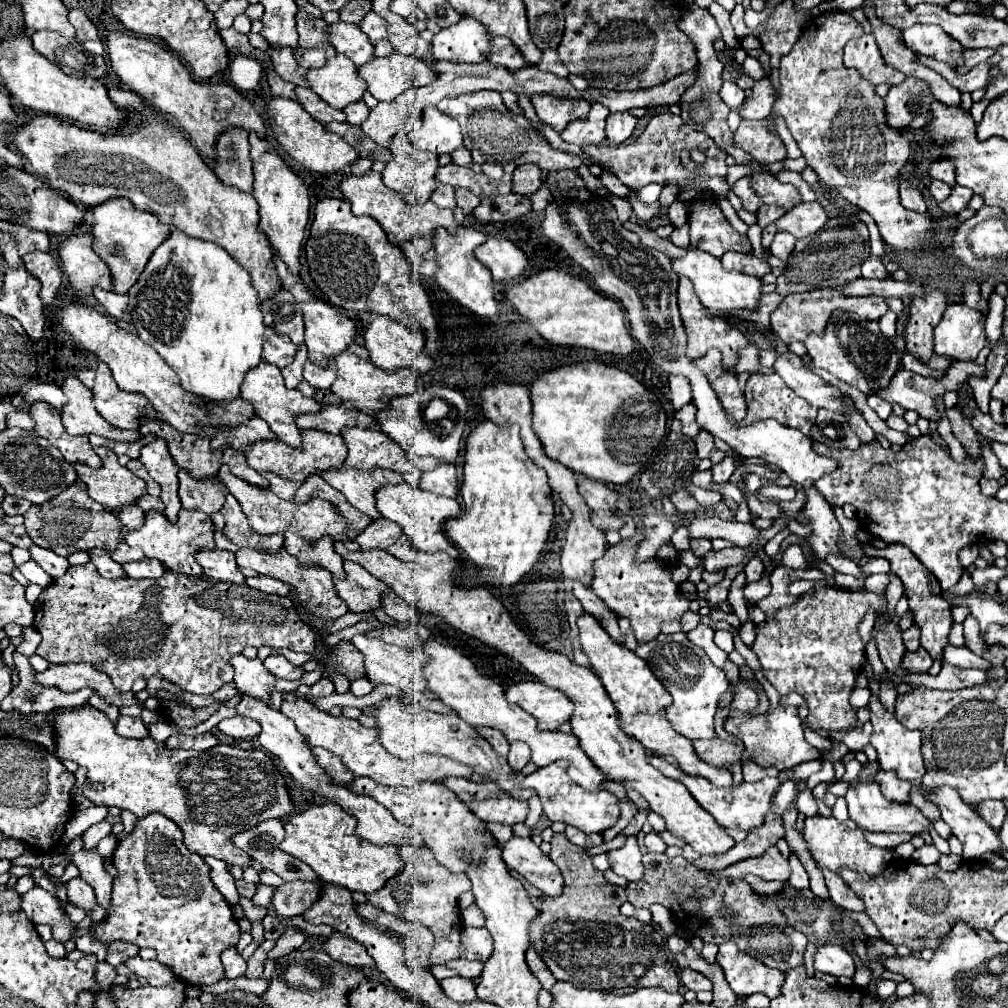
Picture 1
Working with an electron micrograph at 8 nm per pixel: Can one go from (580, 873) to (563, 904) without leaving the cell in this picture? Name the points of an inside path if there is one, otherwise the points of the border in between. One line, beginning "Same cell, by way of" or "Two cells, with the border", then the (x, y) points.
Same cell, by way of (576, 891)

